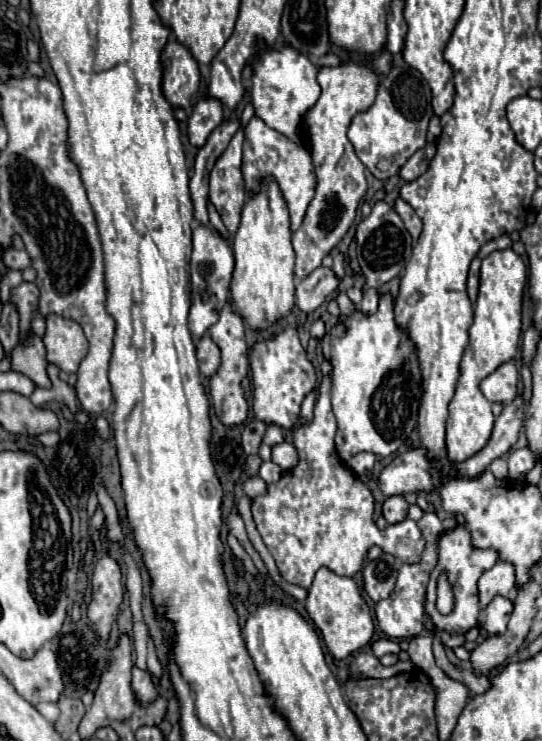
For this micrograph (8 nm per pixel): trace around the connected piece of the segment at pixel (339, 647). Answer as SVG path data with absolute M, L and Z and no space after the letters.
M321 568L315 574L315 580L309 588L309 594L305 600L305 610L307 610L309 618L315 622L315 626L321 630L325 646L335 660L343 660L349 654L353 654L355 650L359 650L371 642L373 620L369 616L369 608L363 602L353 578L337 576L329 568Z

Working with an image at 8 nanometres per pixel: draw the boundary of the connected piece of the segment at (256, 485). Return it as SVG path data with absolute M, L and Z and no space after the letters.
M249 478L245 484L243 484L243 492L249 496L249 498L255 498L259 494L265 492L265 482L261 478Z

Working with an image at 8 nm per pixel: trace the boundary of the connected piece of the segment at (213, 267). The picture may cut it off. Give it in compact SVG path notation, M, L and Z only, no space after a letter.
M197 226L193 230L193 256L191 256L191 312L189 312L189 332L197 342L219 318L221 308L229 296L229 284L233 274L233 254L227 244L215 230Z

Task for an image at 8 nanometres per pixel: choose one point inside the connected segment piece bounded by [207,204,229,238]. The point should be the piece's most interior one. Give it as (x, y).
(215, 219)

